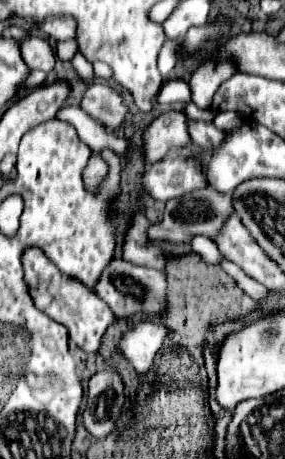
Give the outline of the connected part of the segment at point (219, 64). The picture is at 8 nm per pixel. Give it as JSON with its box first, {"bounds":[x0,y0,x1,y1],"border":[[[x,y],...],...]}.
{"bounds":[188,61,237,109],"border":[[[232,61],[202,62],[188,82],[191,89],[191,101],[199,109],[207,109],[217,87],[225,79],[229,79],[235,71],[237,67]]]}

